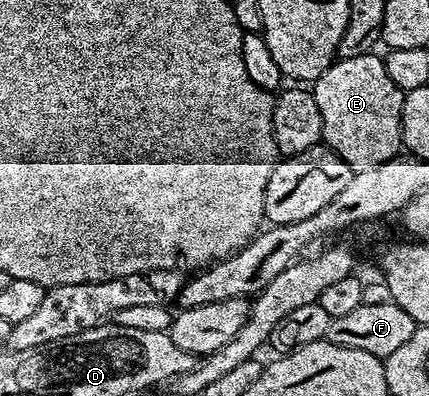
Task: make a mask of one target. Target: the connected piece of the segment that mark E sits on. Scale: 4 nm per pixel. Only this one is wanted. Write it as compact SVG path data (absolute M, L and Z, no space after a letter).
M370 52L351 56L350 58L337 58L319 76L311 86L315 96L315 104L319 104L319 116L323 116L323 132L321 133L324 145L332 153L338 154L342 160L352 166L354 171L375 168L387 160L398 157L401 145L401 113L403 112L402 90L387 76L385 59L380 53Z

